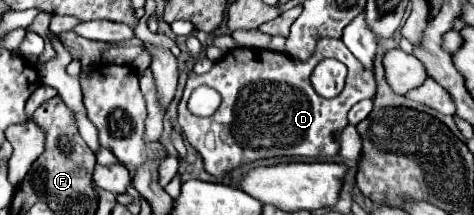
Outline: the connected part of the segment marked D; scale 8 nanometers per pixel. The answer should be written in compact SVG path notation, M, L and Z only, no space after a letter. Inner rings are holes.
M319 39L315 53L305 63L295 63L283 53L263 49L233 49L221 57L209 73L189 73L179 103L179 125L187 141L203 157L207 173L221 177L241 163L267 157L335 157L339 149L335 143L335 131L347 125L347 111L357 101L373 97L373 73L367 73L339 39ZM325 57L341 61L349 71L345 89L335 99L323 99L317 95L309 81L313 67ZM201 85L213 87L223 99L211 117L197 117L187 109L193 89Z

